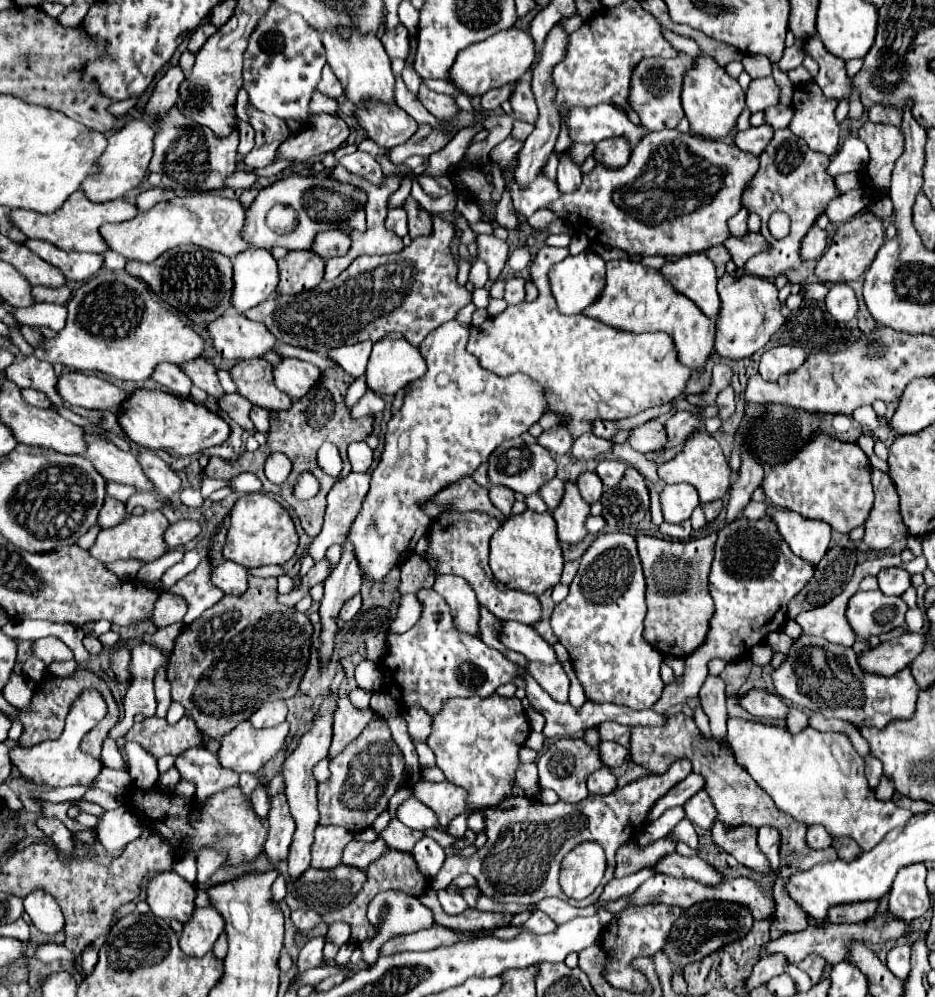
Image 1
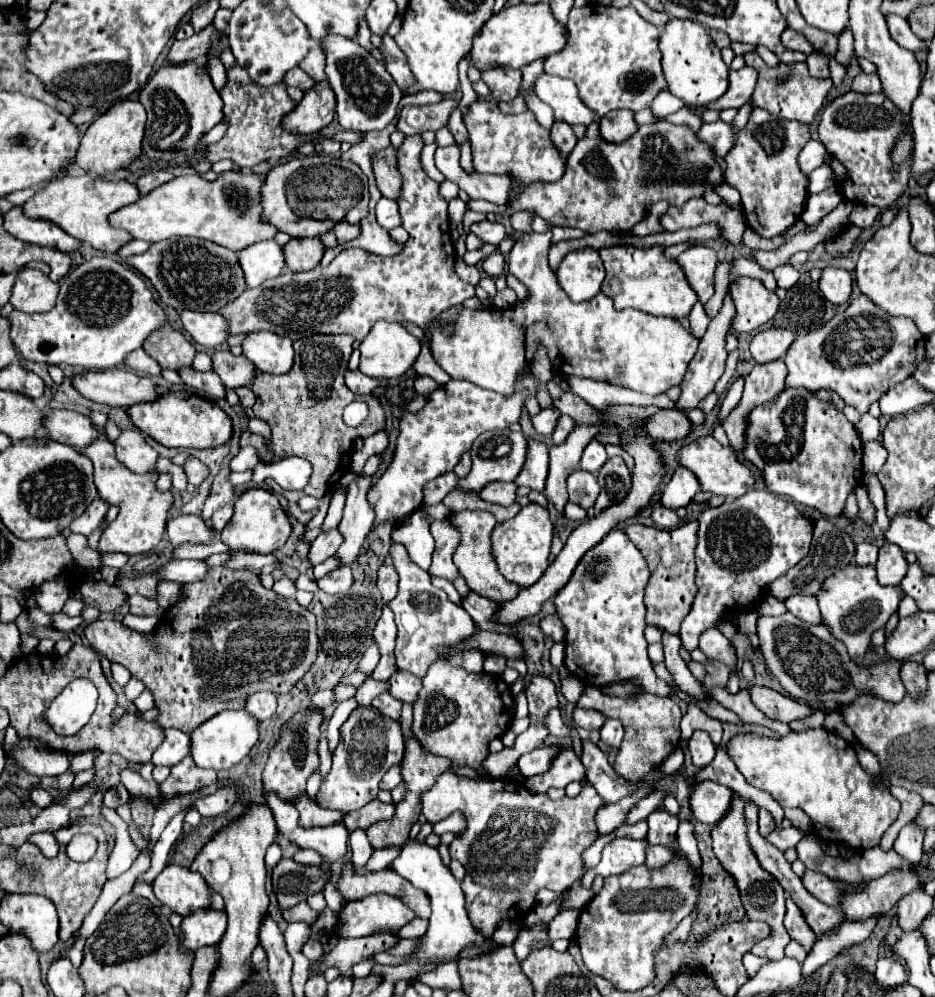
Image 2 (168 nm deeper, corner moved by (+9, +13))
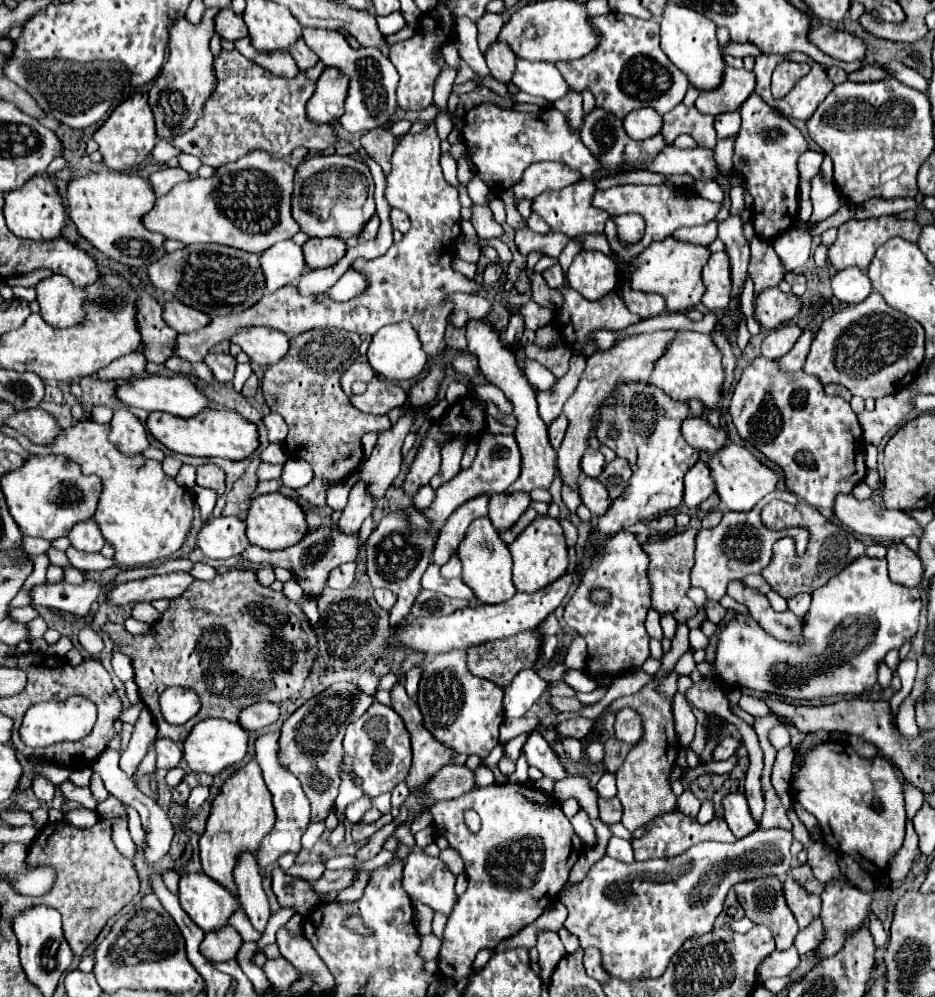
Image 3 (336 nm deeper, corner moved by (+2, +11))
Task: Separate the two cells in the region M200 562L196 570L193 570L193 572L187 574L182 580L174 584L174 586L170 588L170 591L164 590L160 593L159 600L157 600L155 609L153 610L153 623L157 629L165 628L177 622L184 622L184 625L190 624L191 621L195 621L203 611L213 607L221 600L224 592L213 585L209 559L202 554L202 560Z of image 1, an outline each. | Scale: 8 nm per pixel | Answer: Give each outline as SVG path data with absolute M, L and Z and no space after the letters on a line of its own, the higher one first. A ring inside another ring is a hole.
M202 554L200 562L196 570L170 588L172 594L182 596L187 603L188 610L182 620L184 625L195 621L203 611L213 607L224 595L221 589L213 585L209 559Z
M164 590L160 593L153 610L153 623L158 629L182 622L187 610L187 603L182 596Z

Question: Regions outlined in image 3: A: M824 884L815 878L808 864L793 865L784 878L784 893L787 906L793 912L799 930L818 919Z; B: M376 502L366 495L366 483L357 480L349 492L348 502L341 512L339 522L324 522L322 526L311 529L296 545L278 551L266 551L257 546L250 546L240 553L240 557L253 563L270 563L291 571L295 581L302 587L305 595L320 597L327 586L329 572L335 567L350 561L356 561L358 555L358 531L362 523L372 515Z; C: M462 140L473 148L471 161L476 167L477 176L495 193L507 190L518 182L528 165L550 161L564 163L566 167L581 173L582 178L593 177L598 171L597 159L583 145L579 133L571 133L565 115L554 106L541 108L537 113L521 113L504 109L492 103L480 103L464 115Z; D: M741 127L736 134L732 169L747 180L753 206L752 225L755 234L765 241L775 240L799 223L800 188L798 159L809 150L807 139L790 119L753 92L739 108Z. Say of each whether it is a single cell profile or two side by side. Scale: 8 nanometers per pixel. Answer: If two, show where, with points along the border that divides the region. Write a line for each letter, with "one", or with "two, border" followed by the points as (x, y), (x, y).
A: two, border (789, 875), (807, 892), (819, 896)
B: two, border (335, 523), (342, 533), (357, 534)
C: one
D: one

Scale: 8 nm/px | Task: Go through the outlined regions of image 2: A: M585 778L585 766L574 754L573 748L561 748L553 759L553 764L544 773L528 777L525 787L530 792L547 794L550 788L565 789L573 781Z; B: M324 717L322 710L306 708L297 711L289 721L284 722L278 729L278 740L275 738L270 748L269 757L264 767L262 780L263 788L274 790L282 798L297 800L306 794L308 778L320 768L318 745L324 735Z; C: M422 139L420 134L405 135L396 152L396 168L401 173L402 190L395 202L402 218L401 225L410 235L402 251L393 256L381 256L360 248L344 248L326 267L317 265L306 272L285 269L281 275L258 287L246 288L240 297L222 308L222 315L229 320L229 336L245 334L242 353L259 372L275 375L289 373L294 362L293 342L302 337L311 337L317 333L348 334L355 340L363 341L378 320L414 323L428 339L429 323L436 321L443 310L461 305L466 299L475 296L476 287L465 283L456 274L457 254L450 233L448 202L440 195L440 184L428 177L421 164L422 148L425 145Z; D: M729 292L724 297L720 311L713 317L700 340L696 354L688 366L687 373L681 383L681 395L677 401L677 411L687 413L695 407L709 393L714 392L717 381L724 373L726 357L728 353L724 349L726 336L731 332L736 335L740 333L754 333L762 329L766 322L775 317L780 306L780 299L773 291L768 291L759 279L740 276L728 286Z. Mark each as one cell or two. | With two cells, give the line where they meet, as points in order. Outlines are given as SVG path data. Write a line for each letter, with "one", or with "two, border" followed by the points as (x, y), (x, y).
A: one
B: one
C: two, border (245, 334), (248, 331), (266, 329), (281, 336), (286, 336), (292, 342)
D: two, border (729, 292), (734, 306), (734, 315), (730, 322), (730, 329), (732, 331)

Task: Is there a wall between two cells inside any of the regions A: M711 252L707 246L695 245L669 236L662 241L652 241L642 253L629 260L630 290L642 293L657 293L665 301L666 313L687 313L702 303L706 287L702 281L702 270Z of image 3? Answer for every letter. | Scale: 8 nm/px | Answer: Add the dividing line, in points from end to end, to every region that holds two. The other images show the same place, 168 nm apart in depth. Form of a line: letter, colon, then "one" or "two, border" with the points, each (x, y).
A: one

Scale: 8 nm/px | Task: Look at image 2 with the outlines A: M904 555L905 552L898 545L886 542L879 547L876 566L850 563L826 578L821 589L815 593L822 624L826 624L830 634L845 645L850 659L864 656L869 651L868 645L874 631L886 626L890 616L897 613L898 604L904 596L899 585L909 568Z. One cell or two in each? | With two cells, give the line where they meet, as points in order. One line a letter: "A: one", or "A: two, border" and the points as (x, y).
A: two, border (875, 566), (876, 578), (879, 582), (884, 585), (898, 586)

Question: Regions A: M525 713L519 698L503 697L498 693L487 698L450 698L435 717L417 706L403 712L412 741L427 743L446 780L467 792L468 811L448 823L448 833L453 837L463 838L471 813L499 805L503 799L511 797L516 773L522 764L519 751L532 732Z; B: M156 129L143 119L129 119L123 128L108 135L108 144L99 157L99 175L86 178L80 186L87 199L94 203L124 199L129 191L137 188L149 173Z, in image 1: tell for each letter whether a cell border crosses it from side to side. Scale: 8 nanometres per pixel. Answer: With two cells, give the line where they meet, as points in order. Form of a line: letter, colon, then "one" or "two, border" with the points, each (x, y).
A: two, border (432, 717), (430, 733), (426, 739), (427, 742)
B: one

